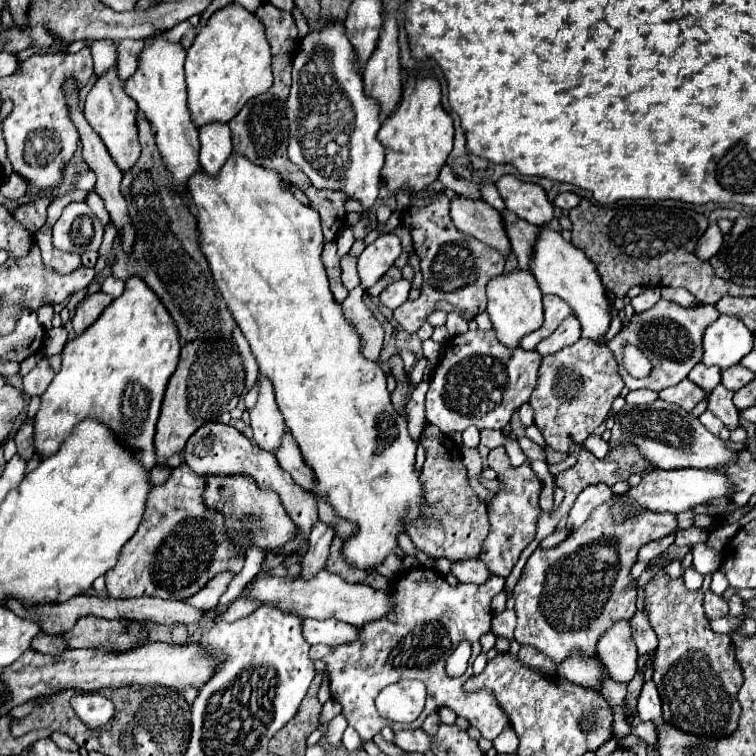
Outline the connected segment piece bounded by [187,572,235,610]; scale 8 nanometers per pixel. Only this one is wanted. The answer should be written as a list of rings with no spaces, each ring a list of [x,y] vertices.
[[[229,572],[217,574],[217,578],[209,580],[207,586],[205,586],[203,590],[199,590],[195,596],[191,596],[187,602],[189,602],[191,606],[195,606],[195,608],[211,610],[213,606],[217,606],[221,594],[227,590],[227,586],[229,586],[229,582],[233,580],[233,576],[235,576],[235,574],[229,574]]]

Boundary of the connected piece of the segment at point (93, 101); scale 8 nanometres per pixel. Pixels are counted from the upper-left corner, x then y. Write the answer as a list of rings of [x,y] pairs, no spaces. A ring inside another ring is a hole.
[[[111,68],[107,74],[103,74],[95,86],[89,90],[87,100],[85,100],[85,118],[89,126],[101,136],[103,144],[107,146],[111,158],[117,162],[121,170],[129,170],[141,152],[139,140],[137,140],[137,128],[135,128],[135,114],[137,114],[137,104],[133,98],[129,98],[123,92],[123,82],[115,76],[115,68]]]

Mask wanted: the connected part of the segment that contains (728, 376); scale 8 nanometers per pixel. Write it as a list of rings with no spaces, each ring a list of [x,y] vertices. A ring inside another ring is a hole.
[[[733,366],[733,368],[727,368],[723,370],[721,374],[721,384],[727,388],[727,390],[733,390],[737,392],[739,388],[743,388],[747,382],[751,382],[755,378],[753,372],[749,372],[747,368],[743,366]]]

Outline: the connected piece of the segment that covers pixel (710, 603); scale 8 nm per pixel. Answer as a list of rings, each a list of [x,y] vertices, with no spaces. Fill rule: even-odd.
[[[703,586],[705,590],[705,612],[707,616],[713,620],[713,618],[721,618],[721,616],[727,616],[729,614],[729,606],[727,606],[727,600],[723,596],[717,596],[713,594],[707,586]]]

